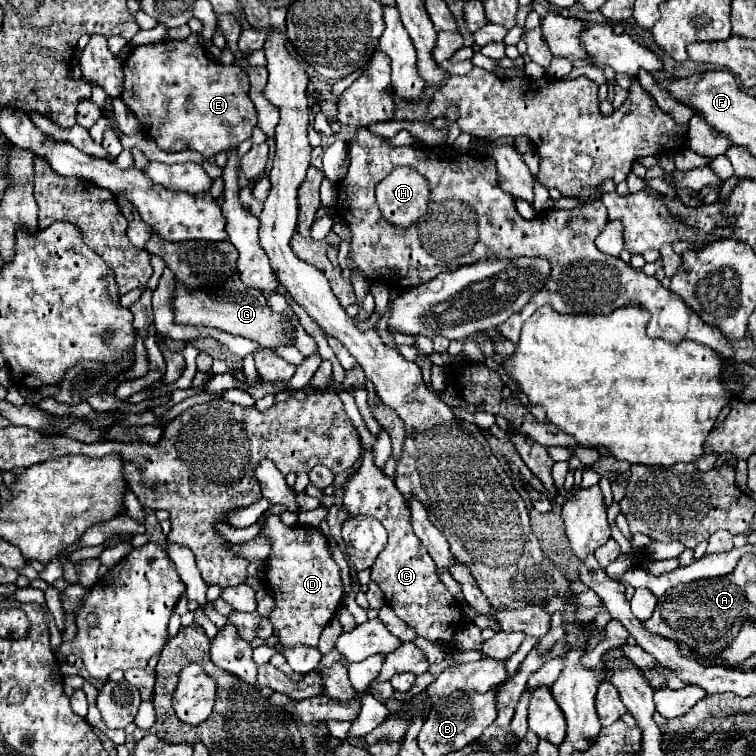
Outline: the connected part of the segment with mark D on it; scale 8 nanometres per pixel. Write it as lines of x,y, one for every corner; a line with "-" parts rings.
265,512
257,522
261,522
261,534
271,542
271,554
263,566
263,580
275,600
275,608
269,614
273,636
287,648
297,644
315,648
323,628
337,614
343,600
341,570
329,552
329,542
319,528
305,524
287,526
279,514

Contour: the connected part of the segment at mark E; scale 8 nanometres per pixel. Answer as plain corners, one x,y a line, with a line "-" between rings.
195,34
185,40
161,40
147,46
137,46
127,56
123,72
125,72
125,86
121,98
141,122
145,134
151,136
161,150
165,152
195,150
205,158
211,158
217,152
235,148
245,138
251,138
257,118
249,116
257,116
257,112
247,96
249,80
245,72
239,66
225,66
211,60
205,48
197,42

